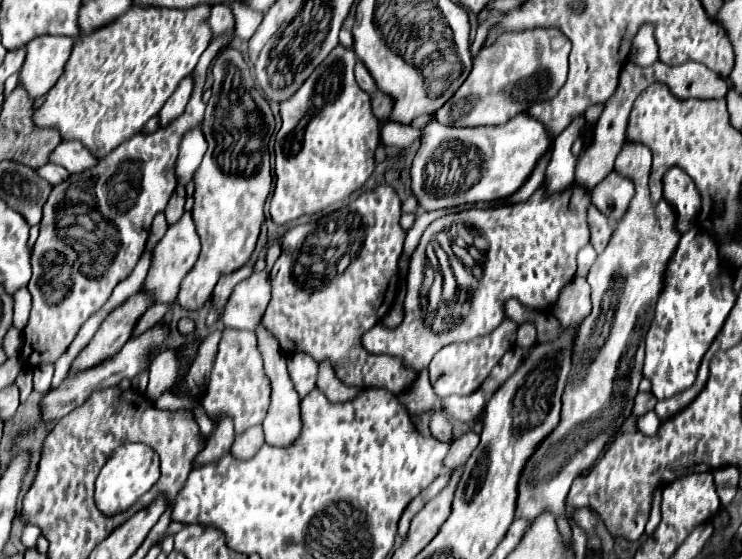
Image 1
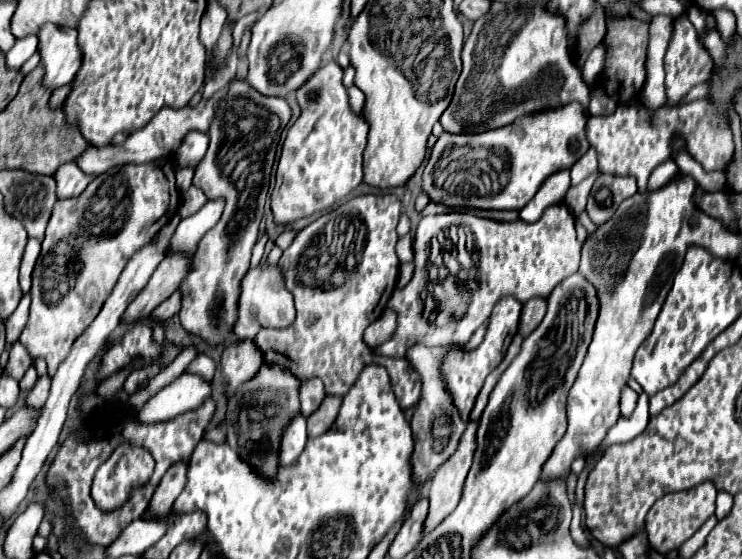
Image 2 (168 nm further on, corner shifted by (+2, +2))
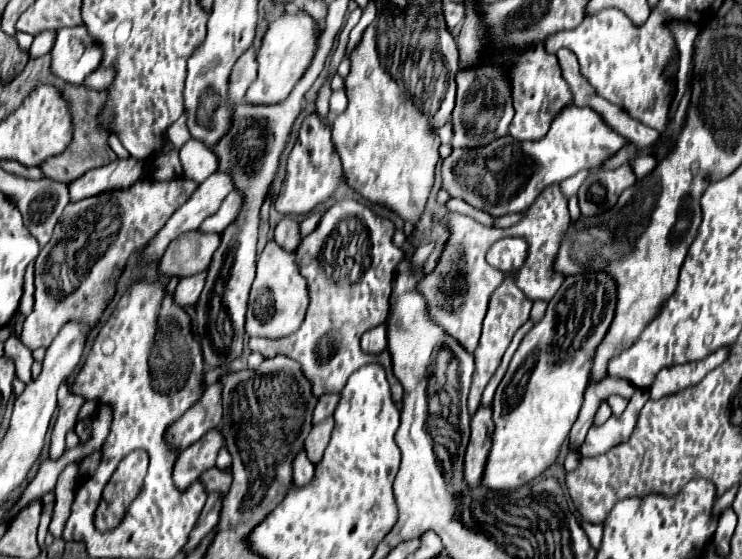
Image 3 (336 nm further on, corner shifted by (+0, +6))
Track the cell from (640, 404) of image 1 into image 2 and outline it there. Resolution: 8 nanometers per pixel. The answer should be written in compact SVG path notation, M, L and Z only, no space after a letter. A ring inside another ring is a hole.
M624 387L622 389L622 397L620 397L620 411L622 411L622 417L628 417L632 415L632 411L636 409L636 401L638 401L638 393L630 387Z

